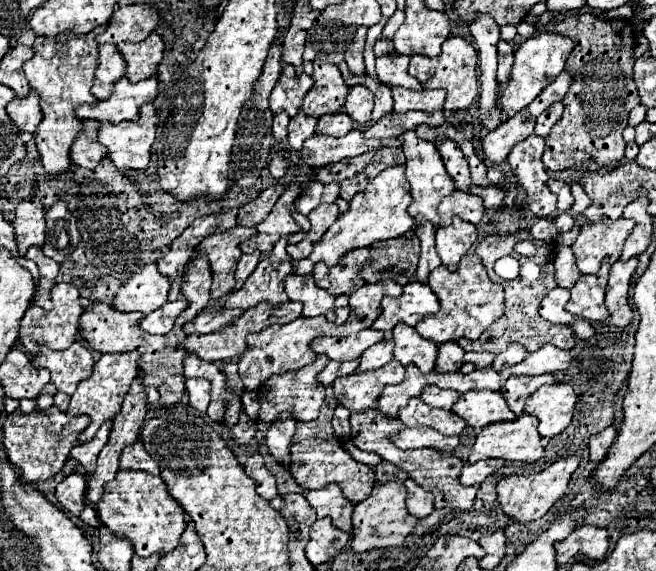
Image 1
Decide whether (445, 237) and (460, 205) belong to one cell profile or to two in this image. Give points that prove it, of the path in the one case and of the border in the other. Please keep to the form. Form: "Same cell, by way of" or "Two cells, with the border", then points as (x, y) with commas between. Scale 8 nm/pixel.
Two cells, with the border (441, 226), (449, 226), (456, 216), (459, 216), (462, 220), (465, 220), (470, 224), (476, 225)

